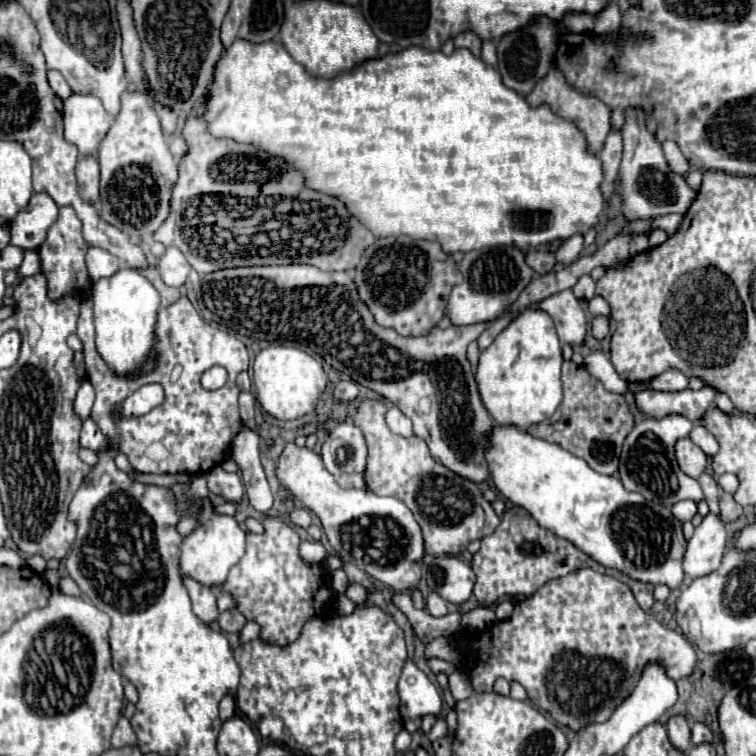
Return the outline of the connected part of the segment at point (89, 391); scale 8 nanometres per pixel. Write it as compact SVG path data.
M82 380L82 386L76 394L76 400L74 400L74 414L80 418L80 420L86 420L90 416L90 408L94 404L94 388L88 380Z

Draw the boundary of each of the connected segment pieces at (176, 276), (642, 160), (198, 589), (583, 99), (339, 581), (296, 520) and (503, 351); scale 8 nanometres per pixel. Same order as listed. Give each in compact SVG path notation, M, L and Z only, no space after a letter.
M168 248L166 254L158 262L158 270L160 270L162 280L168 286L180 288L188 278L190 264L188 264L188 260L184 258L184 254L178 248Z
M628 110L626 124L622 128L624 136L624 156L620 164L618 194L622 198L622 214L628 222L634 220L652 220L664 214L686 214L690 204L696 198L696 192L690 190L684 176L674 174L662 154L662 144L646 130L646 116L642 110Z
M184 578L184 584L186 584L186 590L190 594L190 600L192 600L192 612L204 622L204 624L212 624L218 620L218 606L216 606L216 596L210 588L198 584L196 580L190 580L190 578Z
M556 66L550 68L548 76L544 80L538 82L538 88L534 88L534 92L530 92L530 96L526 96L526 102L536 108L536 106L542 106L542 104L548 104L550 110L558 116L562 116L564 120L570 120L578 126L578 130L586 136L586 142L588 142L588 152L592 154L598 154L604 146L604 140L608 136L608 132L612 130L610 128L610 110L606 108L606 104L602 104L598 98L594 96L582 96L580 92L576 92L574 88L570 88L562 76L562 72L558 72Z
M342 568L330 572L330 580L332 580L332 590L334 590L336 594L344 594L346 588L350 586L350 582L348 582L348 578L346 578L346 574L344 574Z
M296 506L296 508L290 512L290 522L292 522L294 526L308 528L308 526L310 526L310 522L312 522L312 518L310 518L310 512L308 512L306 508Z
M538 308L522 310L512 322L496 336L496 340L480 352L476 382L486 404L486 410L498 426L530 428L554 414L562 402L562 348L556 336L554 322Z

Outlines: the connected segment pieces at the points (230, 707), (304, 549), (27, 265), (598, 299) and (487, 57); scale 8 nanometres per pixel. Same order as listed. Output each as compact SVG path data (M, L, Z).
M224 696L220 702L220 720L228 720L230 716L234 716L236 710L235 698L232 696Z
M302 542L300 548L300 558L306 564L314 564L314 562L322 562L326 558L326 548L320 542Z
M24 250L24 258L22 264L16 268L18 278L28 278L40 272L40 260L38 260L38 252L36 250Z
M594 296L594 298L588 302L588 310L590 310L592 316L598 316L598 314L608 316L608 314L610 314L610 306L608 306L608 302L606 302L602 296Z
M494 40L482 42L482 60L490 66L496 66L496 42Z

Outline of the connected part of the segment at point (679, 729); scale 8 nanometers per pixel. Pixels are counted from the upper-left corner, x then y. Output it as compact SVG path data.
M672 716L668 720L668 738L676 750L688 752L688 748L690 748L690 724L684 716Z

